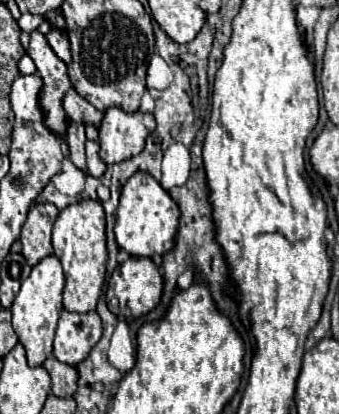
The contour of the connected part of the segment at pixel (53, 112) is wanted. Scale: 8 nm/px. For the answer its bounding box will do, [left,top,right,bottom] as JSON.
[28,31,72,137]

